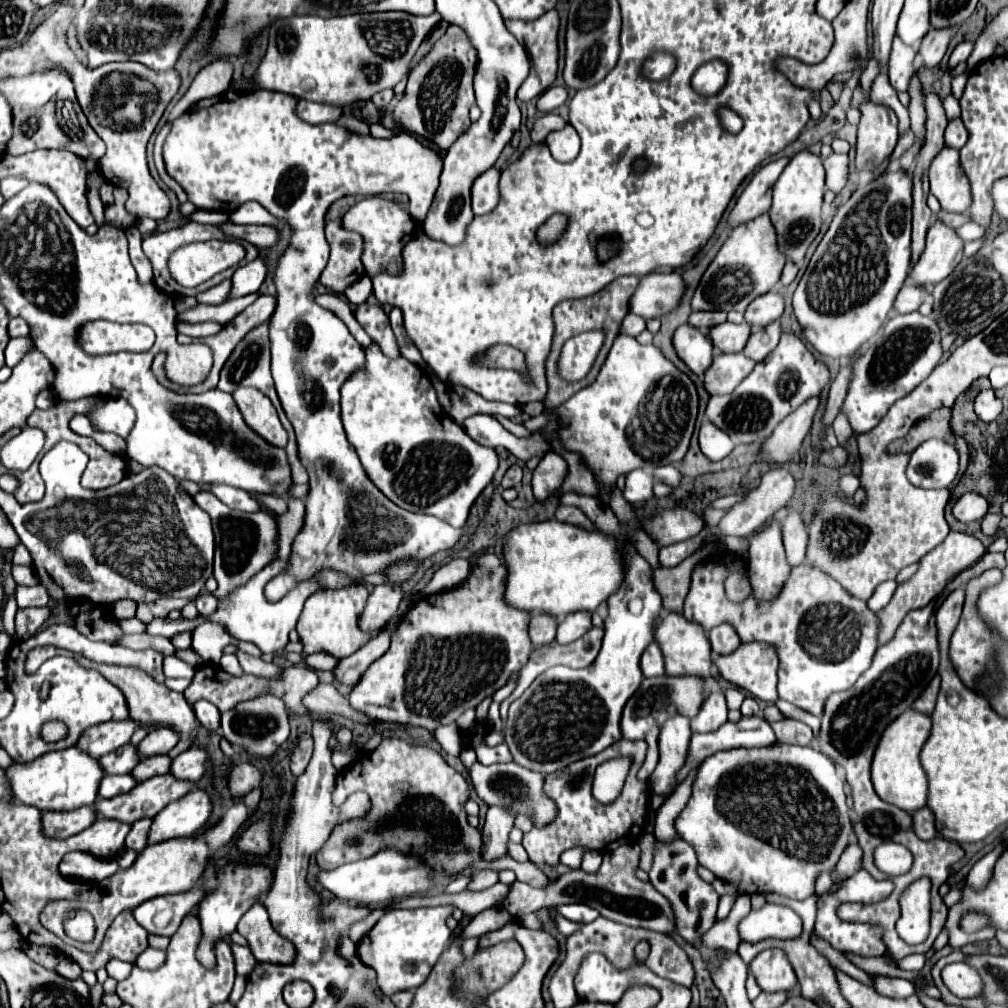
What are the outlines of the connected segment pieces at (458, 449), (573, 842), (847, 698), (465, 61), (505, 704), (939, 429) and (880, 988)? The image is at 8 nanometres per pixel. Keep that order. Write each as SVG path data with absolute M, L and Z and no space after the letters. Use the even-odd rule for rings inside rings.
M372 343L370 347L366 347L366 365L364 365L364 369L358 371L358 373L354 373L354 375L344 383L344 387L342 387L342 421L344 421L344 429L346 429L346 435L348 435L348 441L354 445L354 449L356 449L356 453L358 453L358 457L360 457L364 469L366 469L368 477L372 479L372 483L374 483L392 503L396 503L398 507L402 507L402 509L406 509L406 511L414 511L414 513L434 515L434 517L438 517L438 519L442 519L442 521L446 521L446 523L450 523L450 525L454 525L454 527L460 529L460 527L466 523L466 519L468 519L468 511L470 511L472 503L474 503L476 497L484 491L484 487L492 481L492 477L494 477L494 473L496 473L496 469L498 469L498 455L496 455L496 451L494 451L492 447L482 447L482 445L478 445L476 441L472 441L472 439L466 435L466 431L464 431L458 423L454 423L454 419L452 419L450 415L446 415L446 413L436 415L436 405L440 405L440 403L438 403L438 399L436 399L436 391L434 391L434 387L432 387L432 383L430 383L428 373L426 373L422 367L410 363L410 361L404 359L404 357L400 357L400 359L390 359L390 357L386 357L386 355L380 351L380 347L378 347L376 343Z
M620 739L594 757L580 759L580 761L568 765L566 769L546 775L544 789L546 789L546 795L556 801L558 817L546 829L532 829L530 833L524 835L522 845L528 851L530 861L544 863L544 865L558 865L562 851L566 851L570 847L578 847L578 845L584 845L584 847L590 847L590 849L596 849L602 853L614 851L614 849L618 849L618 845L634 845L644 831L648 785L638 781L636 775L628 775L620 797L610 805L602 805L592 797L592 777L600 763L614 759L614 757L630 755L634 761L632 765L642 765L646 759L646 749L648 749L646 741Z
M928 603L922 609L910 611L904 621L900 623L896 635L886 643L880 645L878 651L874 653L872 665L868 667L868 671L864 671L856 685L848 691L842 693L834 693L826 705L824 705L824 713L822 713L822 727L820 727L820 751L824 755L828 755L832 761L836 761L838 765L844 767L846 771L846 781L850 785L850 797L854 801L854 813L856 813L856 823L854 823L854 833L858 837L858 843L864 851L862 855L862 869L870 871L870 875L874 879L880 879L880 871L874 865L872 859L872 851L876 845L886 843L886 841L894 841L894 843L902 843L906 845L912 855L914 855L914 863L912 869L900 877L894 877L894 893L890 893L890 897L874 903L874 905L862 905L862 903L842 903L838 905L838 917L842 917L842 921L858 921L858 923L870 923L870 925L880 925L884 935L882 941L888 947L888 951L894 955L894 959L902 959L906 955L912 953L928 953L934 939L938 937L938 933L942 931L942 925L946 921L946 913L948 907L942 903L940 895L938 895L938 887L940 883L944 883L950 875L950 865L954 865L958 859L962 859L964 851L960 849L958 843L954 841L946 841L946 839L932 839L932 841L922 841L914 835L912 831L912 819L906 811L884 803L870 781L870 761L876 749L876 743L882 735L882 731L886 729L886 725L890 725L900 713L904 713L906 709L910 709L910 701L914 701L922 689L930 683L930 679L936 675L938 671L938 629L936 629L936 619L934 619L934 611L936 611L936 603ZM920 877L928 877L932 881L932 889L930 889L930 935L924 943L920 945L908 945L906 941L900 939L900 935L894 931L896 921L900 919L900 905L898 905L898 897L904 891L904 887L908 887L912 881L920 879Z
M448 25L446 33L418 61L418 65L414 65L404 97L394 109L396 123L402 129L432 141L438 149L448 149L456 137L460 137L470 127L468 111L476 103L472 89L476 61L478 55L466 31L458 25Z
M590 627L590 633L584 633L580 639L576 639L570 645L554 645L550 649L542 649L542 653L532 653L528 663L518 673L518 681L516 681L514 691L500 703L502 719L506 721L510 703L516 701L524 693L524 689L528 689L530 683L540 673L550 669L552 665L566 665L566 667L572 667L572 669L592 665L592 661L596 659L598 651L600 651L602 635L604 635L602 627Z
M936 409L934 413L930 413L930 417L924 417L922 421L918 421L910 433L898 441L894 441L890 445L890 453L896 453L896 451L902 451L902 453L912 453L918 445L922 445L924 441L928 439L944 439L944 441L950 441L950 445L954 445L954 449L958 449L958 455L960 455L960 471L956 475L956 479L952 481L950 485L950 493L952 489L958 485L958 481L962 479L964 471L966 471L966 463L968 463L968 445L966 441L962 441L962 437L956 437L952 431L950 431L950 409Z
M872 977L874 981L874 989L880 995L886 997L896 997L896 999L904 999L914 995L914 985L906 979L892 979L892 977Z

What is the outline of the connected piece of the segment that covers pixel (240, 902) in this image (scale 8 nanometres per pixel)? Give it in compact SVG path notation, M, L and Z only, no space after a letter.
M230 863L218 871L218 885L214 889L208 889L210 891L208 897L198 905L200 907L198 917L202 923L202 939L200 939L196 957L204 967L212 969L216 965L214 945L236 931L236 923L240 921L240 917L250 909L250 903L256 903L270 889L270 883L272 883L272 871L266 865L248 867L248 865Z

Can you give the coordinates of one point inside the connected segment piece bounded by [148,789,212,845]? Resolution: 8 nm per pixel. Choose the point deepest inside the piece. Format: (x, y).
(182, 818)

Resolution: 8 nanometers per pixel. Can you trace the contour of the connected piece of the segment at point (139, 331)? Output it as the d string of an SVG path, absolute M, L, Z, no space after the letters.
M90 321L78 329L78 345L88 353L146 351L154 345L154 331L146 325L118 325L110 321Z

